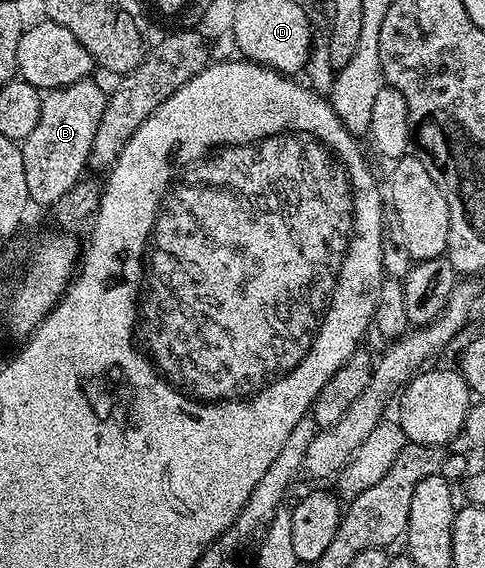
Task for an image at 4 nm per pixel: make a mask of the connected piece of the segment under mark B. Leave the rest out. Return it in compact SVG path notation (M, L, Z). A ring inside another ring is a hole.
M93 81L76 82L58 90L44 91L39 124L35 124L35 132L20 143L30 203L37 205L38 202L45 208L52 207L53 202L67 192L67 188L82 181L107 99L106 91L101 91L100 84Z

